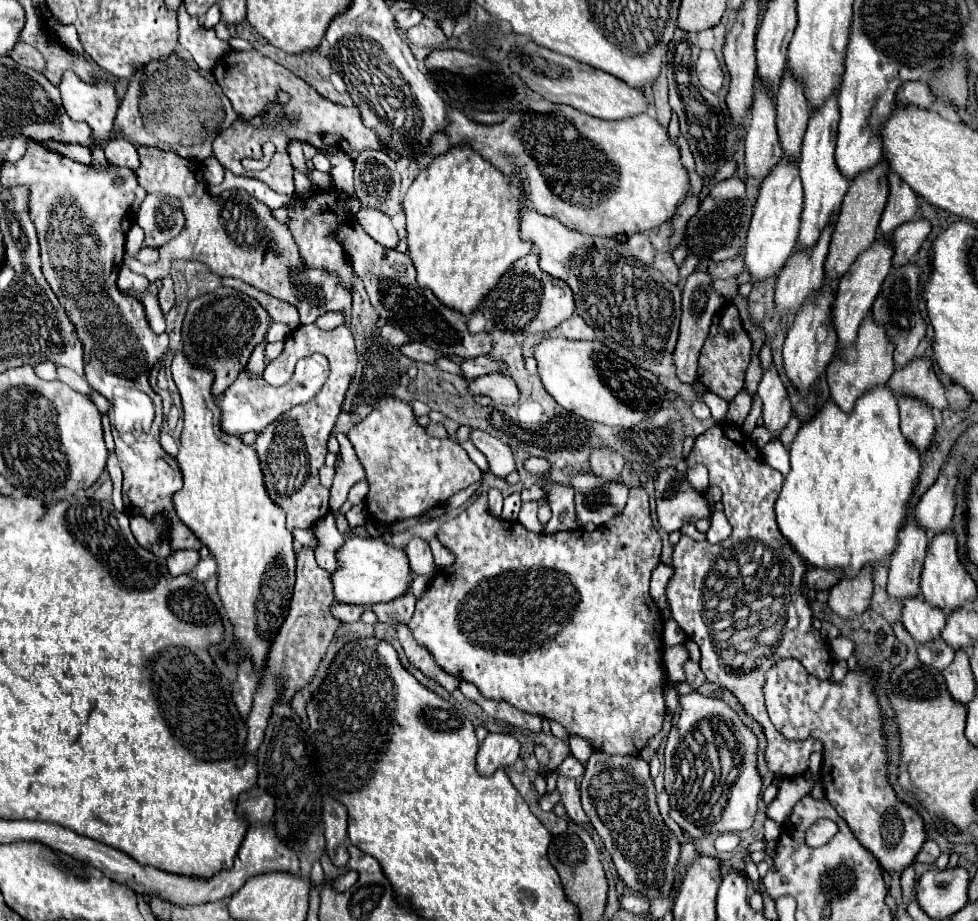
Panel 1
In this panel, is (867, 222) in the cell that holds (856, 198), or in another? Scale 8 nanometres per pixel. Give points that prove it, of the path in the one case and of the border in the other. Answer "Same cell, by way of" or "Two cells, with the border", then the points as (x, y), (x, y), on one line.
Same cell, by way of (856, 210)

